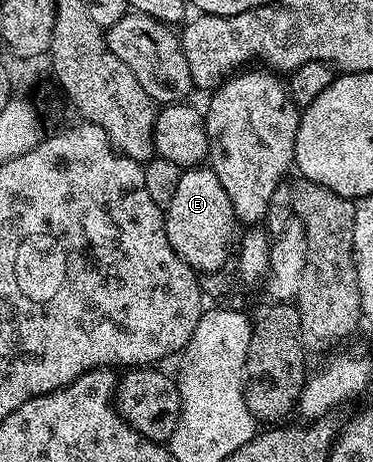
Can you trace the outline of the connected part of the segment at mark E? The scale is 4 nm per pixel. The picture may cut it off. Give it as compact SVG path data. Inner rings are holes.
M210 166L188 167L180 174L173 201L169 201L163 220L169 245L173 245L177 257L181 257L181 261L185 261L196 273L220 270L227 254L230 251L232 254L237 228L233 201L229 201L221 181L217 181L217 173L213 173Z

